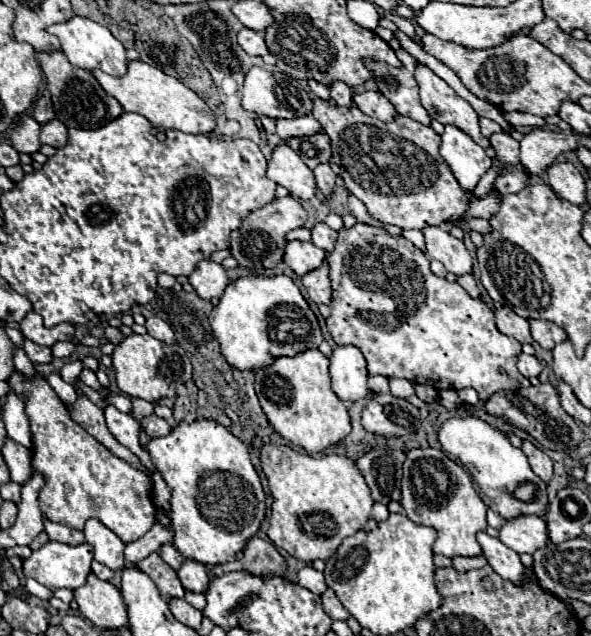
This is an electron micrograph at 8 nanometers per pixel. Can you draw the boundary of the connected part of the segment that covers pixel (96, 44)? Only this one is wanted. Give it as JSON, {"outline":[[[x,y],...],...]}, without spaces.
{"outline":[[[72,16],[70,20],[60,22],[60,24],[52,24],[46,30],[60,40],[62,52],[66,54],[66,58],[70,60],[72,66],[84,68],[84,70],[100,68],[102,72],[106,72],[110,76],[124,76],[126,74],[126,64],[128,64],[126,50],[124,50],[122,42],[118,42],[106,26],[100,26],[84,16]]]}

